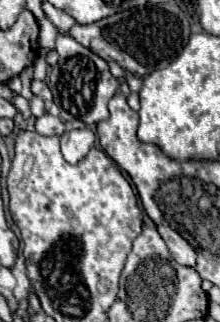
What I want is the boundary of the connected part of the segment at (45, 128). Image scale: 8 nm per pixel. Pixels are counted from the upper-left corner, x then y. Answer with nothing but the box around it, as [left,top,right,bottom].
[35,114,65,136]

